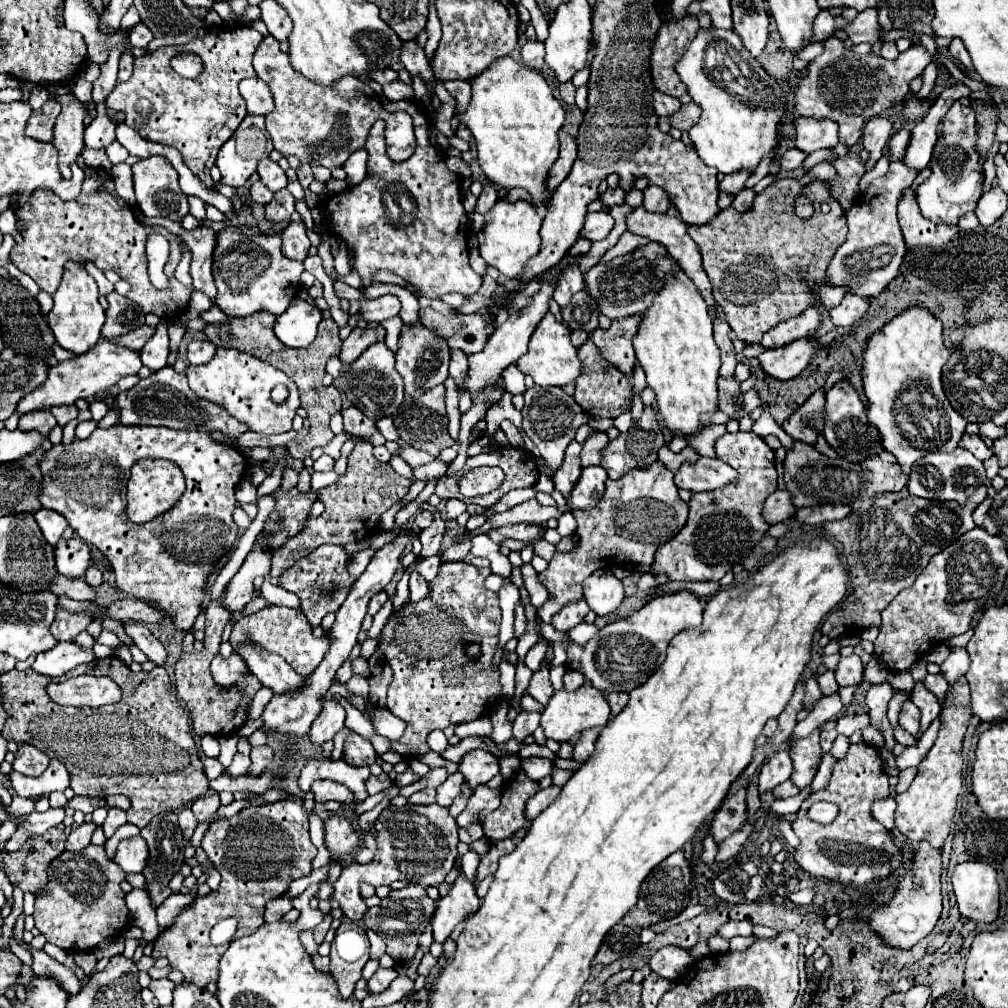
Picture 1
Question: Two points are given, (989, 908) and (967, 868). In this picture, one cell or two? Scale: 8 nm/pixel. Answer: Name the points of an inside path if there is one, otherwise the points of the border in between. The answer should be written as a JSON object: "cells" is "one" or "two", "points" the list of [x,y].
{"cells":"one","points":[[975,888]]}

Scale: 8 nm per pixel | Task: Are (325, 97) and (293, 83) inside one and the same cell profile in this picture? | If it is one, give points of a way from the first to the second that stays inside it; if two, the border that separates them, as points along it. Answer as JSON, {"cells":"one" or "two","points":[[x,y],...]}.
{"cells":"one","points":[[309,86]]}

